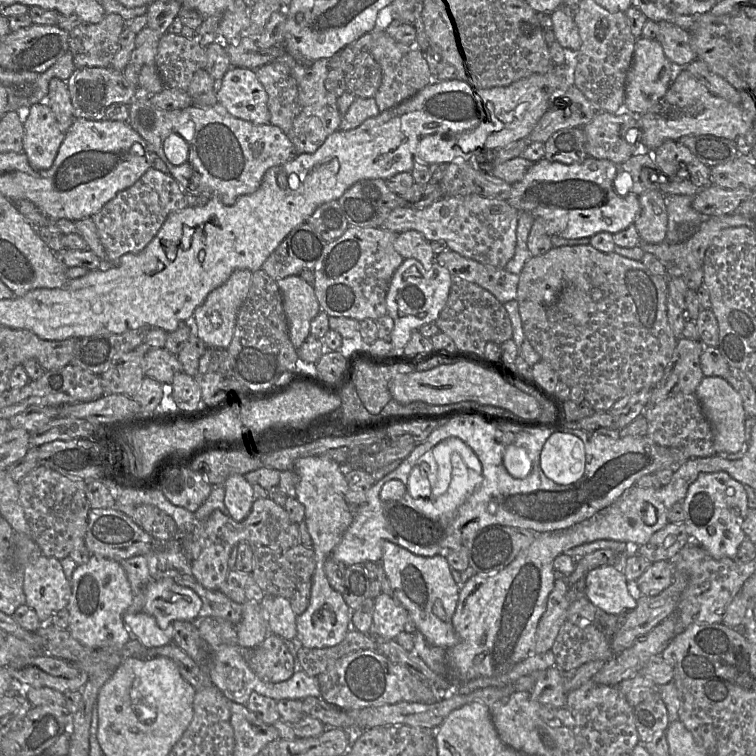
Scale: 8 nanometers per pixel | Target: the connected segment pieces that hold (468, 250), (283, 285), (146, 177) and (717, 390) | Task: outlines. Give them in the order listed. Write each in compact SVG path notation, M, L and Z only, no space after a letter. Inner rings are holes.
M478 194L443 197L423 207L410 205L395 208L382 227L396 233L418 231L430 242L438 242L466 258L484 265L505 269L515 253L520 212L507 199Z
M296 276L277 281L282 295L288 333L293 346L298 349L310 335L310 323L321 312L313 285Z
M150 168L134 185L118 193L91 218L98 230L107 260L112 265L125 254L144 250L168 217L186 207L187 199L179 183L170 175Z
M704 377L694 394L698 397L712 428L716 453L727 455L739 452L746 444L745 419L747 416L739 395L727 381L720 377Z

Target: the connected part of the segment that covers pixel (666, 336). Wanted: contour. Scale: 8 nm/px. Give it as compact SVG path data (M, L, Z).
M590 244L553 247L544 254L533 256L525 263L519 276L517 301L526 339L529 340L541 358L556 371L560 381L570 387L582 388L585 400L595 411L609 411L614 403L624 396L643 388L653 388L660 382L678 342L678 338L670 327L667 315L668 276L653 274L640 260L626 258L615 252L602 252Z

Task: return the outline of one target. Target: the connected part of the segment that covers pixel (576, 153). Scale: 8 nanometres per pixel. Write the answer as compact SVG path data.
M567 127L553 133L544 143L544 158L564 164L579 163L589 157L582 127Z

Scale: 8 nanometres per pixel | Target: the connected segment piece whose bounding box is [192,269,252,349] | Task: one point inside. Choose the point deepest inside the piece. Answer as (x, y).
(215, 318)

